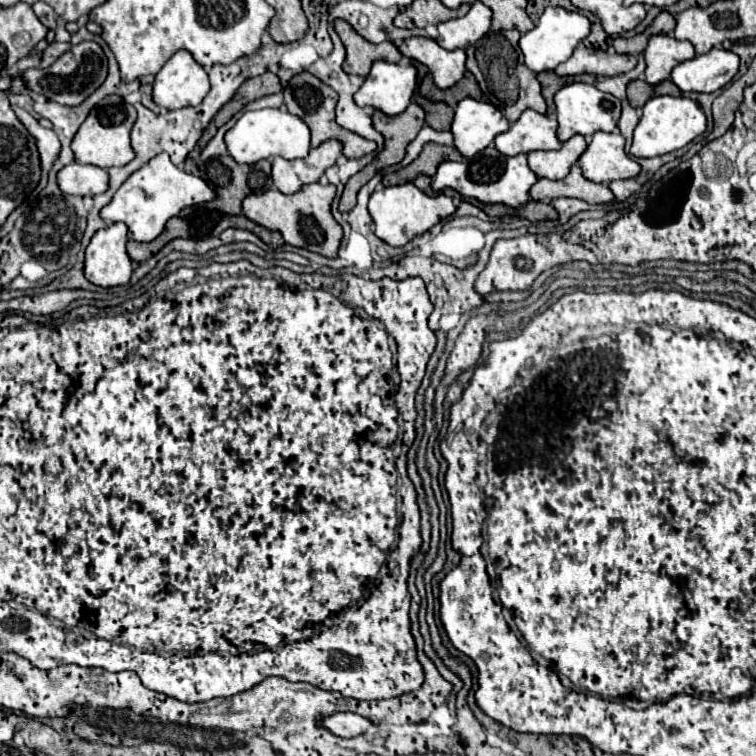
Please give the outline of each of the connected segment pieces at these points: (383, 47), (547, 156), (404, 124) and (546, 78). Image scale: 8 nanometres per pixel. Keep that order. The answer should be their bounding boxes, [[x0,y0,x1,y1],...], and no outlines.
[[334,19,402,77],[528,135,586,179],[340,103,424,213],[538,71,568,115]]

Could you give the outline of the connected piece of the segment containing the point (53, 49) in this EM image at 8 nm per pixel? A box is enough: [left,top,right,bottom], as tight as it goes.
[40,41,70,67]

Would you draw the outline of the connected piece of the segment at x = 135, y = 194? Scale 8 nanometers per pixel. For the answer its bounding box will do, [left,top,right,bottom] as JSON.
[100,153,216,243]

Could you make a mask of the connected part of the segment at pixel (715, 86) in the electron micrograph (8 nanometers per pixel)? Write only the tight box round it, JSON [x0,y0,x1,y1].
[670,47,738,93]

